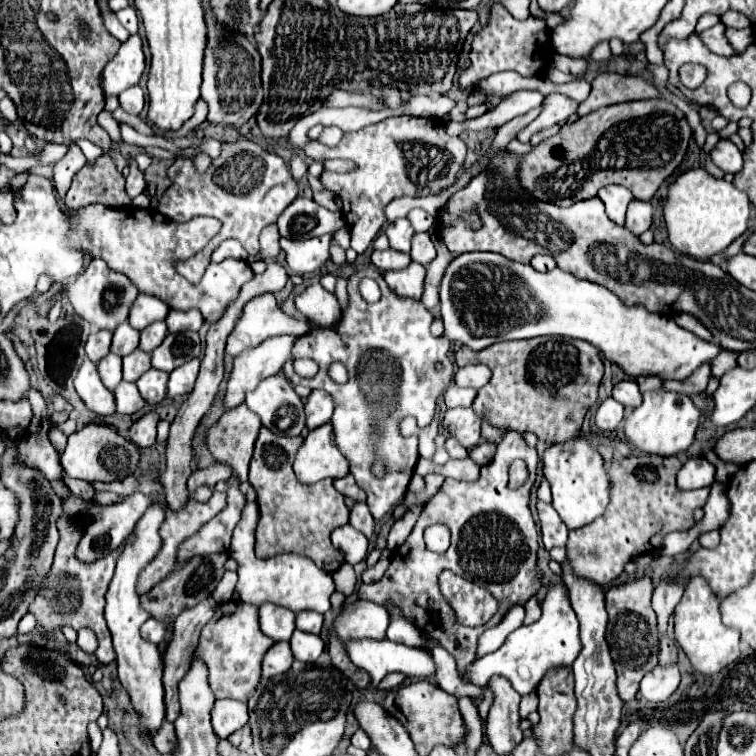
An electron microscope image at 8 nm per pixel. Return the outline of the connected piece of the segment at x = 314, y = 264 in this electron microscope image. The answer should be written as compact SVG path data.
M319 236L307 242L281 240L281 248L287 254L287 264L293 272L305 274L321 268L329 260L329 240L331 236Z

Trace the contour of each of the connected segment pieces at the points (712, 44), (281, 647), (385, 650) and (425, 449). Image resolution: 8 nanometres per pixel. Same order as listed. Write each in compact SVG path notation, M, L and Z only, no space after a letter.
M719 22L715 24L713 28L709 30L703 30L703 32L697 32L697 36L701 38L701 42L705 42L705 46L715 52L715 54L721 54L721 56L733 56L735 50L729 46L727 38L725 38L725 26Z
M275 642L263 658L263 676L271 678L283 674L285 670L289 670L291 664L293 664L293 654L289 650L289 642Z
M387 638L385 640L355 640L355 642L347 642L345 648L347 648L351 662L369 674L371 682L369 682L367 690L375 690L377 684L381 682L381 678L387 676L389 672L403 672L411 678L429 678L435 674L433 658L427 652L423 652L419 648L405 646L405 644L395 644Z
M437 410L437 414L435 414L433 422L431 422L427 428L423 428L423 430L419 430L418 432L418 450L420 457L433 457L435 453L435 436L437 436L437 432L439 432L439 410Z

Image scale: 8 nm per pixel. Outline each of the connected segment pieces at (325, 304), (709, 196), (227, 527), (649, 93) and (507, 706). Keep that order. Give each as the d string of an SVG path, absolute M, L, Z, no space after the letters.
M319 282L309 284L301 294L297 294L295 306L305 318L309 318L309 322L319 326L333 326L341 316L335 294L327 292Z
M693 168L677 176L663 202L663 218L671 246L697 260L709 260L737 240L747 230L749 212L749 196L731 182L713 178L705 168Z
M231 474L227 480L227 506L217 514L217 518L211 518L193 538L187 538L187 542L181 542L181 550L177 550L177 566L185 566L189 558L195 556L207 556L215 552L227 552L233 528L237 526L241 518L241 510L245 506L245 496L239 490L239 478L237 474Z
M601 72L591 82L591 94L587 100L579 104L577 114L585 116L601 106L611 106L619 102L631 100L651 100L663 96L651 82L645 82L635 74L617 74L617 72Z
M491 678L489 690L493 690L493 708L487 716L487 738L497 754L511 752L521 740L523 732L519 730L519 700L521 696L515 692L507 678Z

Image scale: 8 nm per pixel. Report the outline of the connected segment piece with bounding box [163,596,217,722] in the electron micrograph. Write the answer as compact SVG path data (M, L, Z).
M209 596L205 602L199 602L195 608L185 610L177 616L175 630L165 652L165 670L163 670L163 686L165 686L165 704L167 704L167 720L175 722L179 716L179 690L177 684L189 670L193 646L199 642L201 628L215 614L217 602Z

